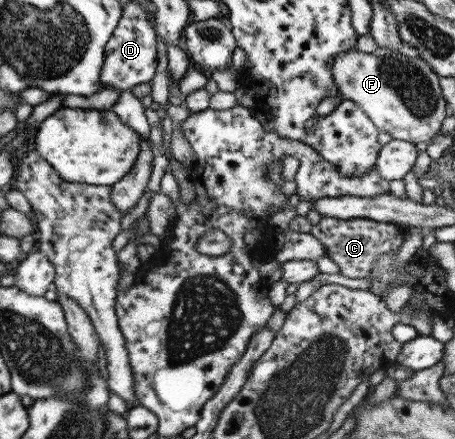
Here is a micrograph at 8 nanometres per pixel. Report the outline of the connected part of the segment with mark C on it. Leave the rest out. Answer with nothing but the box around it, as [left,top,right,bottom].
[309,217,403,279]

